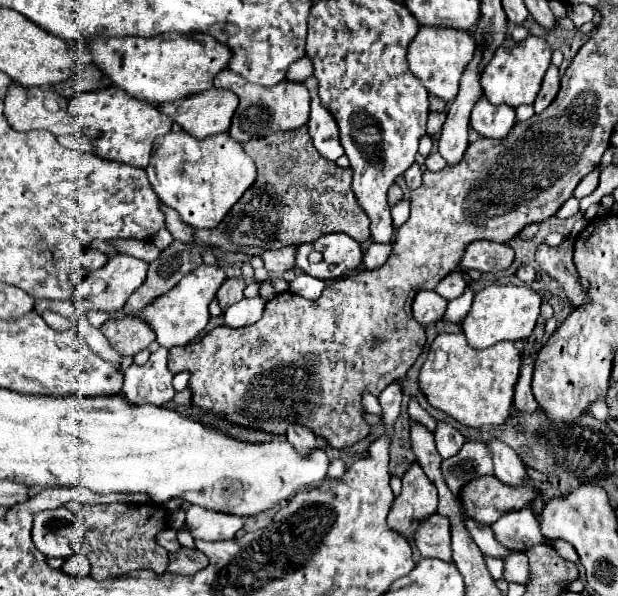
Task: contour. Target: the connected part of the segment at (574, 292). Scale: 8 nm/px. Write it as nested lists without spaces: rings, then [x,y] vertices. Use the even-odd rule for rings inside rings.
[[[564,238],[564,242],[558,248],[550,248],[542,244],[536,250],[536,262],[540,270],[544,270],[550,278],[562,284],[570,304],[578,308],[588,302],[588,296],[580,284],[576,266],[572,262],[572,250],[574,250],[574,238]]]

